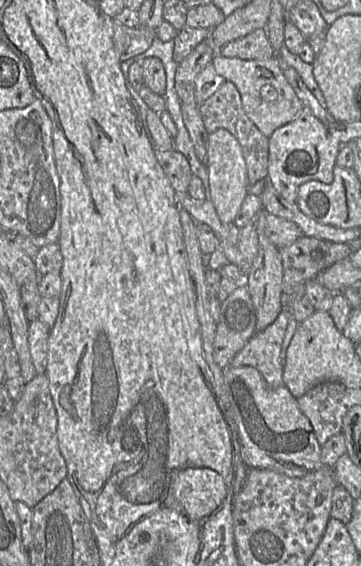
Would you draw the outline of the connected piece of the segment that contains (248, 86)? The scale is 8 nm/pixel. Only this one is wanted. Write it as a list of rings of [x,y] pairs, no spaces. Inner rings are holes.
[[[279,52],[275,57],[263,60],[215,55],[211,63],[220,76],[235,84],[241,95],[246,115],[267,137],[270,137],[277,128],[294,120],[304,107],[283,74]]]

